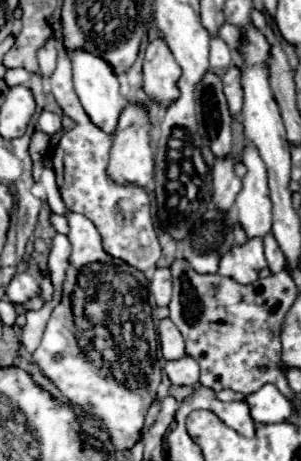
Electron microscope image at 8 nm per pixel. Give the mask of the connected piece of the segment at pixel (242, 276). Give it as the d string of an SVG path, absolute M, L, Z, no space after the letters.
M249 239L241 247L233 247L221 257L219 273L225 277L231 277L233 281L241 285L249 285L259 279L259 271L267 267L265 255L263 255L263 241L261 239Z

